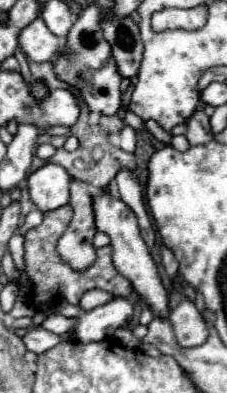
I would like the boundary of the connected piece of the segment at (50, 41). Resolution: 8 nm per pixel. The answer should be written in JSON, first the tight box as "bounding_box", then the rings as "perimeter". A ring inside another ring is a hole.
{"bounding_box":[19,18,61,62],"perimeter":[[[35,18],[21,30],[19,46],[33,62],[49,62],[57,56],[61,40],[45,26],[43,18]]]}

